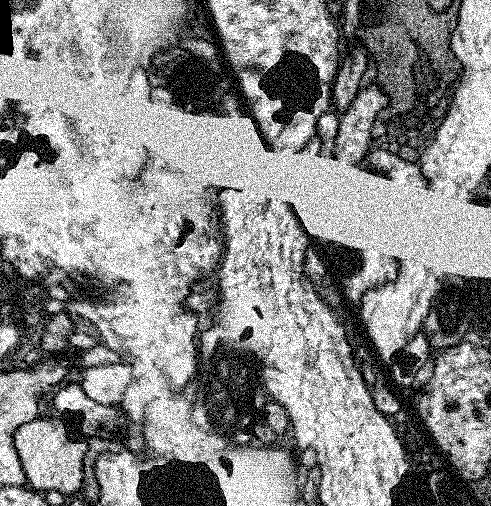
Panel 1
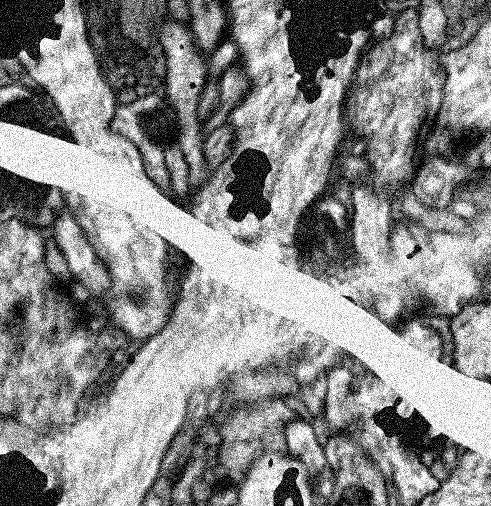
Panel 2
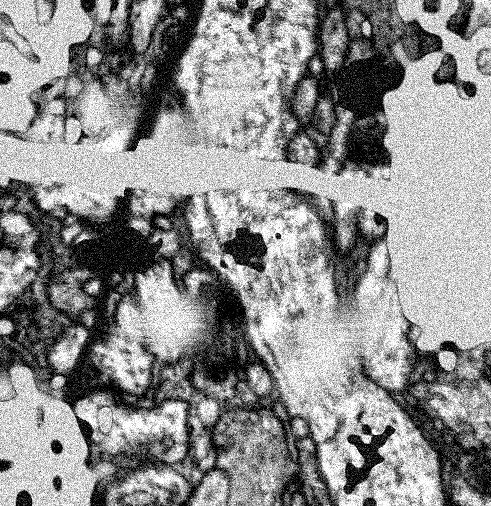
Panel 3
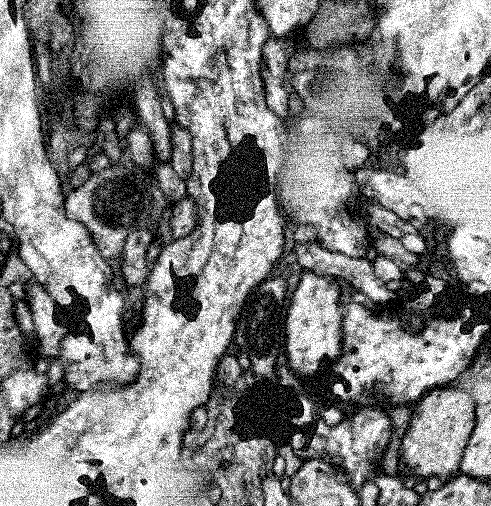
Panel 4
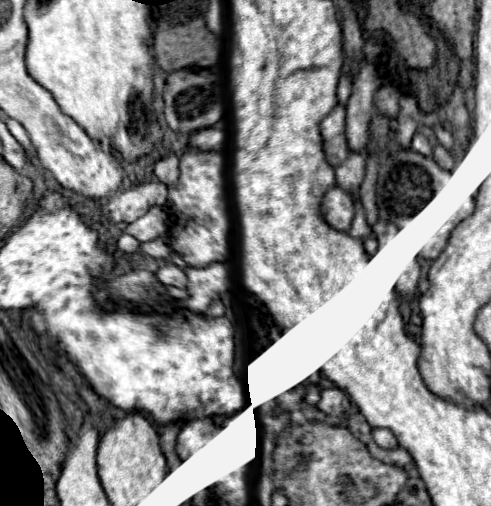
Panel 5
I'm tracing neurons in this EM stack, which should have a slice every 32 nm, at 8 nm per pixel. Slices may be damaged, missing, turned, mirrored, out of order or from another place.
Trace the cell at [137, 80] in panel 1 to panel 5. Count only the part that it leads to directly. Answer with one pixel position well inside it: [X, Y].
[167, 171]

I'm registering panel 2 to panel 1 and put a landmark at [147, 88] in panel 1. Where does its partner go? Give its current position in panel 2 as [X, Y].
[420, 7]

